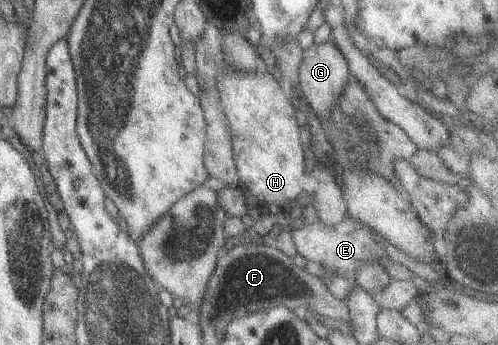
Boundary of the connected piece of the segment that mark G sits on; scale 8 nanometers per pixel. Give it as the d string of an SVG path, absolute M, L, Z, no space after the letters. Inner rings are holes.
M328 40L325 44L312 44L309 48L301 51L301 62L298 66L299 94L305 98L309 108L314 112L313 116L321 124L332 109L332 105L340 98L348 81L347 65L343 60L338 48Z

